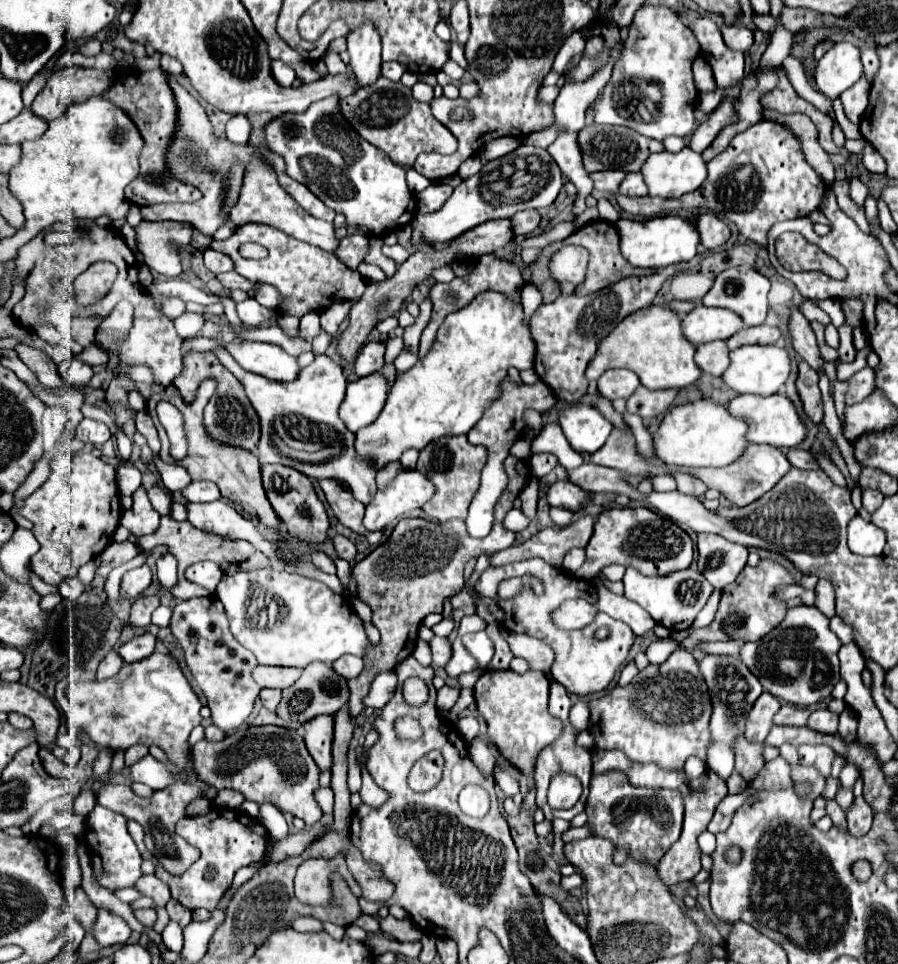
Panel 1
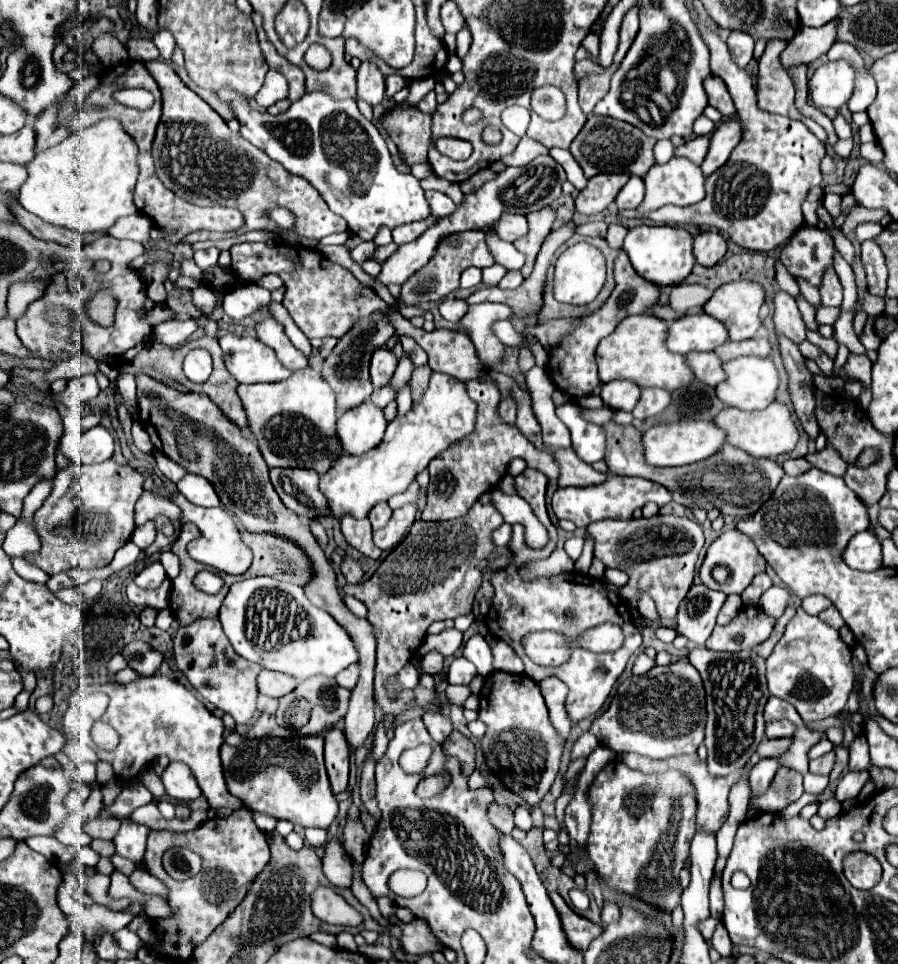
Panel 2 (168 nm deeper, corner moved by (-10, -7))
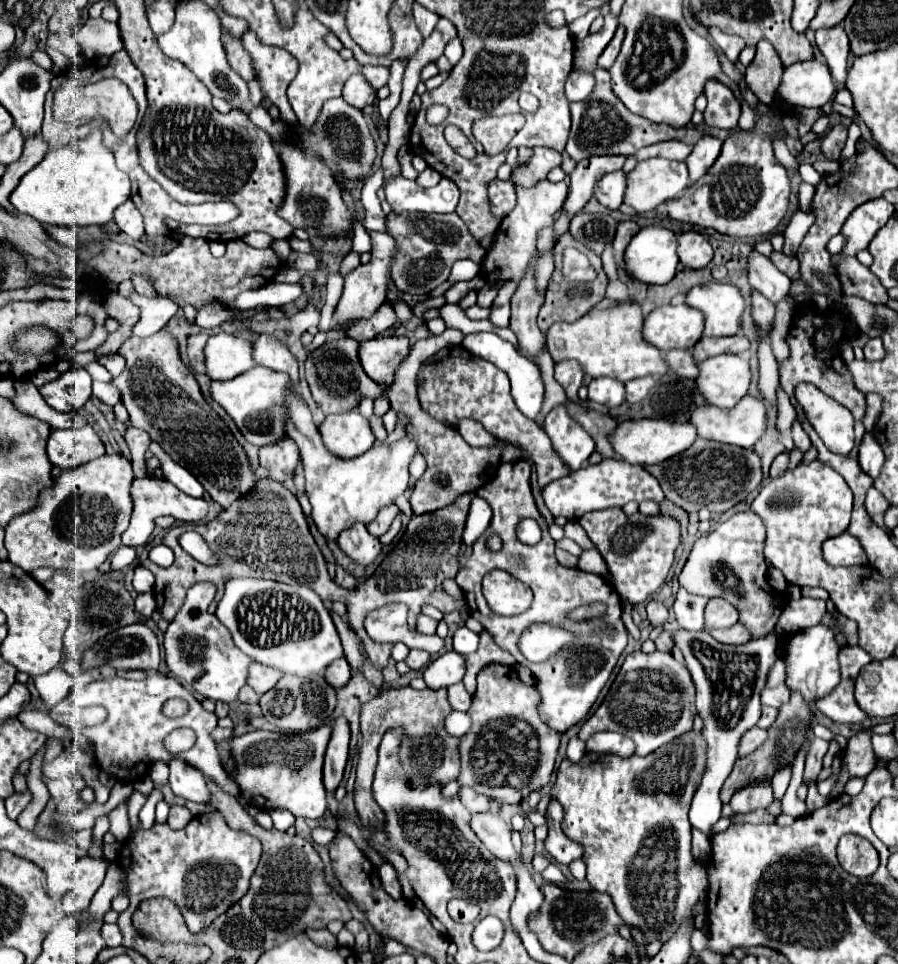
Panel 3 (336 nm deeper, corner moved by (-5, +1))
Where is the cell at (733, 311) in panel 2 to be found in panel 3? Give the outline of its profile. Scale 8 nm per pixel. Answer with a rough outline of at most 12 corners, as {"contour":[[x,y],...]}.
{"contour":[[694,286],[684,302],[704,314],[704,336],[734,336],[740,290]]}

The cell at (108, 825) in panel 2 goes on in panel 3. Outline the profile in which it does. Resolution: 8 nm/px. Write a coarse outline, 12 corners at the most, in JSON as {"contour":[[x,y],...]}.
{"contour":[[118,804],[110,812],[110,832],[118,842],[130,834],[128,806]]}

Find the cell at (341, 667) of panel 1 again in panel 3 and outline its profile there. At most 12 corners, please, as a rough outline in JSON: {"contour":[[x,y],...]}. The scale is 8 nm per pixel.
{"contour":[[346,658],[334,660],[326,668],[326,682],[340,690],[350,682]]}

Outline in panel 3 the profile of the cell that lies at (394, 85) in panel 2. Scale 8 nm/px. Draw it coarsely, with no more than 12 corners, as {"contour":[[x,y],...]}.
{"contour":[[362,66],[362,76],[378,90],[388,82],[388,68]]}

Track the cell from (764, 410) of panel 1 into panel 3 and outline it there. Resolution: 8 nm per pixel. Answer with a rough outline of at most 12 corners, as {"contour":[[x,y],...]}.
{"contour":[[744,396],[730,410],[692,412],[698,438],[752,448],[766,430],[766,404]]}

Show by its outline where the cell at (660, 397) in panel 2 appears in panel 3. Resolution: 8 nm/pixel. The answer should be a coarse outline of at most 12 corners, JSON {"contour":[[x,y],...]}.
{"contour":[[650,376],[626,382],[626,402],[638,404],[654,388]]}

